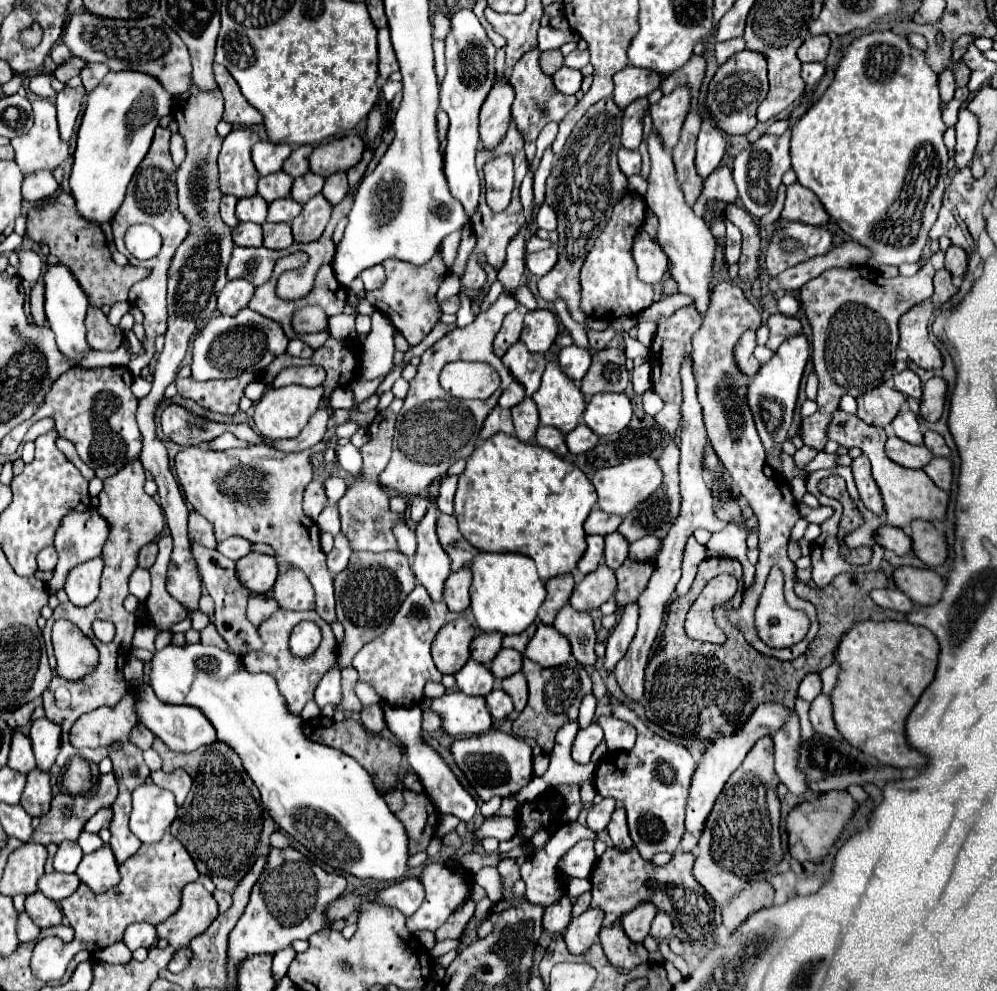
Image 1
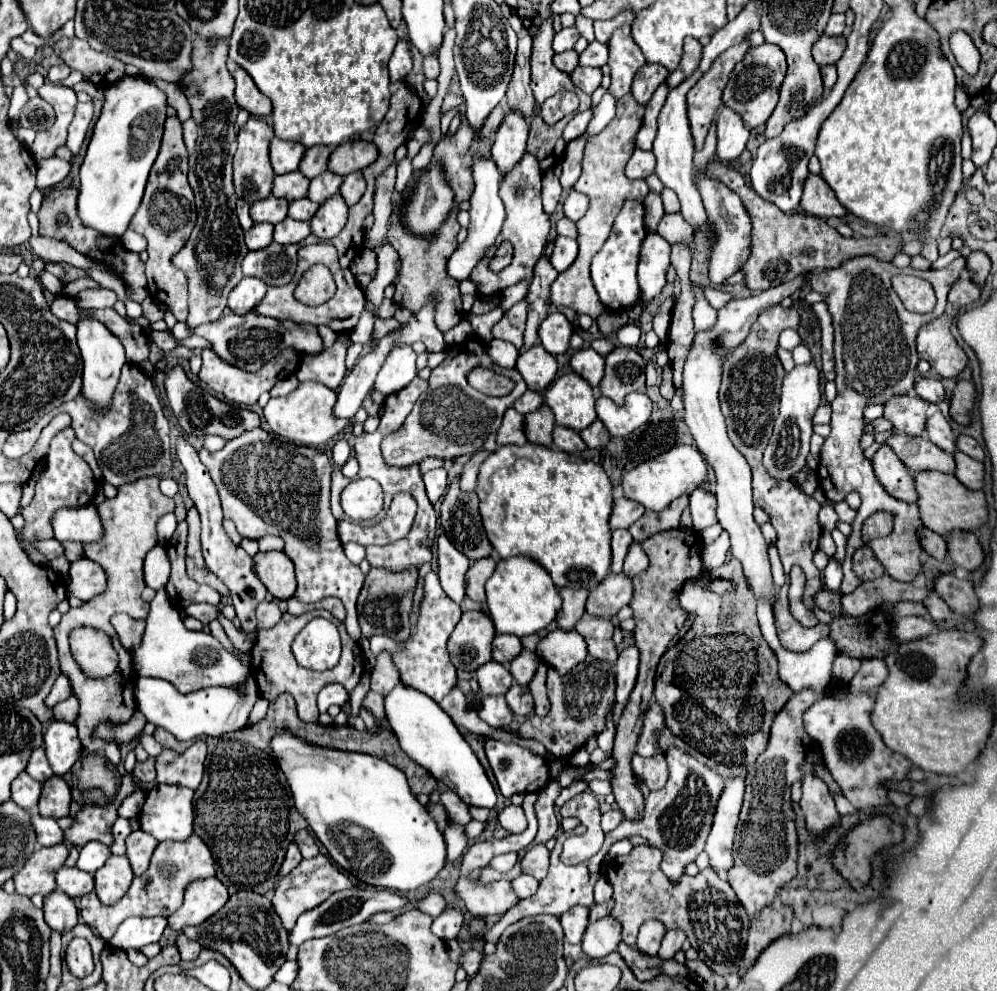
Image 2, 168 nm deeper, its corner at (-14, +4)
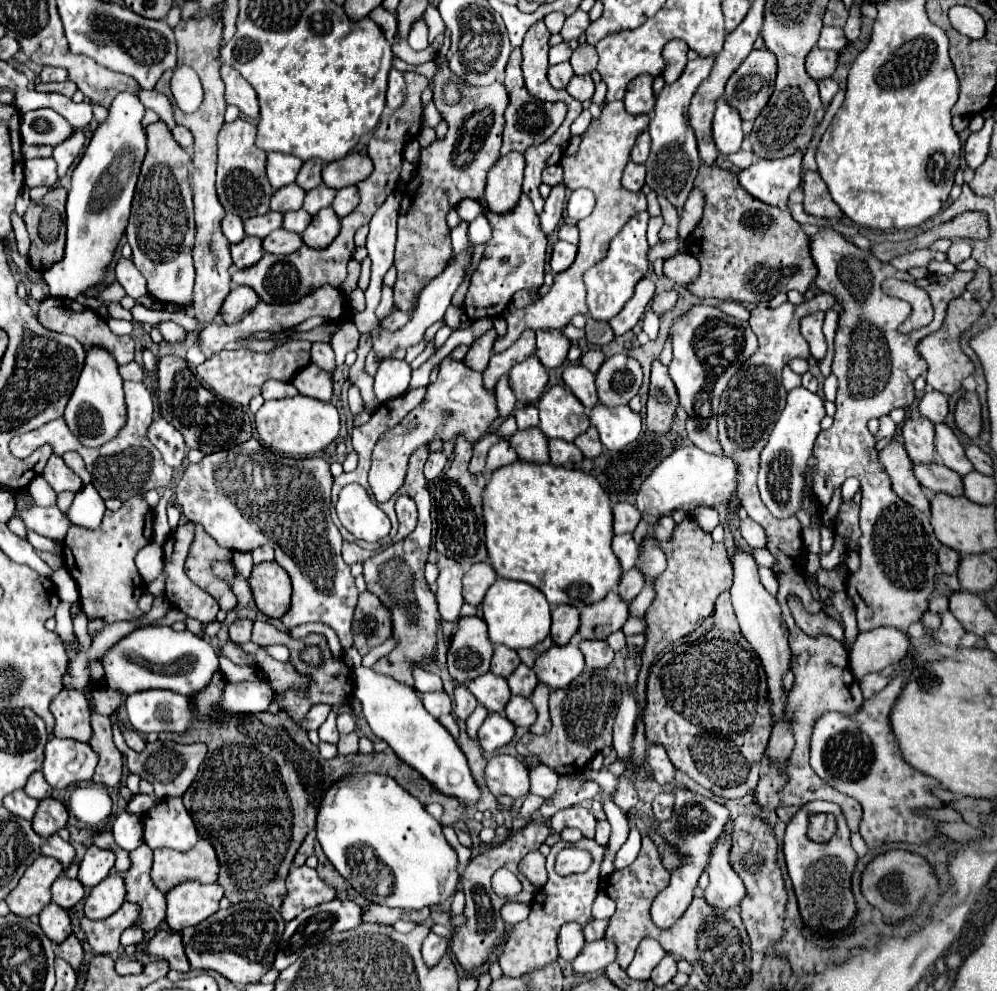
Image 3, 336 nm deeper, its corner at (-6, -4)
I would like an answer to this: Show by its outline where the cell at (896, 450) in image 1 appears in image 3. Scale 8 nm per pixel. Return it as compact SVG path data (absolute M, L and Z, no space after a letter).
M916 462L912 466L912 472L922 484L922 488L928 488L934 492L946 492L950 496L960 496L964 492L962 478L938 462L930 462L930 464Z

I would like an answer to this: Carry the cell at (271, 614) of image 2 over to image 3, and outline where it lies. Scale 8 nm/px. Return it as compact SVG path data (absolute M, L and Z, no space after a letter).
M238 618L230 624L230 640L236 644L244 644L252 636L252 620L250 618Z

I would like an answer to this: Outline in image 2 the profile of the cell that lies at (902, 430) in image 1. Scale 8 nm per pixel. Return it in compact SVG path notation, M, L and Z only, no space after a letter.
M936 412L928 418L928 424L926 424L926 432L928 432L928 438L940 446L942 450L954 454L956 452L956 436L950 428L950 422L942 416L942 412Z

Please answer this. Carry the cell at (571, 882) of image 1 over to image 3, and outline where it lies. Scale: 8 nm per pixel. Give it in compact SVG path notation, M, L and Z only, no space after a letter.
M600 890L592 904L592 918L610 918L614 914L614 910L616 910L614 900L604 890Z

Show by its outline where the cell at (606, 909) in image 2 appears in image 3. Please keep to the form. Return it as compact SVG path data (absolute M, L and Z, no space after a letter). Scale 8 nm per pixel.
M590 920L590 922L584 926L586 942L592 942L592 940L602 938L604 932L606 932L606 926L608 926L608 920Z

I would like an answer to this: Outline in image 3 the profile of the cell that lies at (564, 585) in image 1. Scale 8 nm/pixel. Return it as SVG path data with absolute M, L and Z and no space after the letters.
M570 604L552 606L552 640L558 646L570 642L570 638L578 632L578 610Z

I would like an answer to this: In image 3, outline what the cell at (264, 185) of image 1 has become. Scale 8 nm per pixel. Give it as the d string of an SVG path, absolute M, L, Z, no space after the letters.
M288 184L274 192L274 196L270 200L270 210L276 210L282 214L290 212L290 210L300 210L304 196L306 196L306 192L302 188L298 188L298 184Z

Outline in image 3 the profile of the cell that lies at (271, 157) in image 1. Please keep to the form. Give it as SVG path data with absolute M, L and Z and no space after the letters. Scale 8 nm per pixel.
M268 152L268 180L274 190L292 184L296 180L296 174L302 166L302 160L296 156L286 156L282 152Z

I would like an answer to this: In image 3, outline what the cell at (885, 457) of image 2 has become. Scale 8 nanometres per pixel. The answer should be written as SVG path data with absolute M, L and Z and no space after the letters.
M890 442L884 450L878 452L878 460L880 464L884 466L890 482L892 482L892 488L894 492L904 500L908 502L910 506L922 510L922 512L928 512L930 508L930 502L922 490L922 486L918 484L918 480L914 478L914 474L910 472L912 468L912 460L908 458L906 450L902 448L902 444L898 442Z

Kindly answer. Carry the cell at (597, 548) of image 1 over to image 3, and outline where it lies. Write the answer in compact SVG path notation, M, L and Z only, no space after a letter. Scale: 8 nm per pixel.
M620 534L612 538L612 550L620 562L622 570L630 570L640 556L640 546L636 546L632 534Z

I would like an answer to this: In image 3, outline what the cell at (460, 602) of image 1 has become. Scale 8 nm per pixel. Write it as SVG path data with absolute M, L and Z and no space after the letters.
M482 562L482 564L474 564L466 576L464 576L464 588L462 588L462 596L468 604L478 606L486 594L486 590L494 584L496 580L496 572L490 564Z

